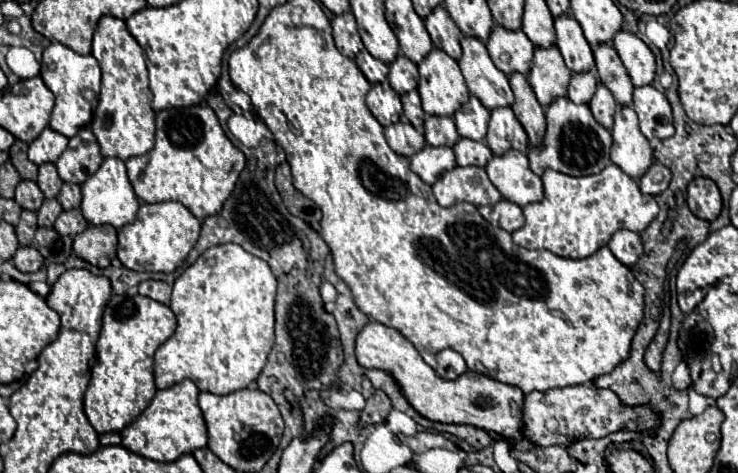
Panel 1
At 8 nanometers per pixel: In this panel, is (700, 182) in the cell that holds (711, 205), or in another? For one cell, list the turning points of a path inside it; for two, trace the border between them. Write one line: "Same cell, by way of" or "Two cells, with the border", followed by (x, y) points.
Same cell, by way of (715, 194)

